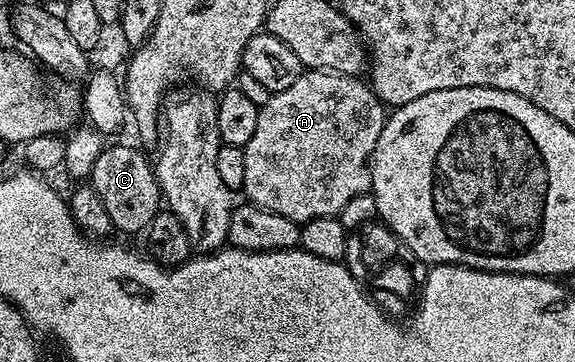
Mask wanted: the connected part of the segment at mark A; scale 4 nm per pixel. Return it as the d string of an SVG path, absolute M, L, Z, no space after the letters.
M312 69L302 70L300 77L295 81L295 85L287 85L287 89L274 91L269 96L267 105L263 105L259 113L259 121L255 125L255 134L251 136L251 141L247 141L245 146L245 160L247 161L245 176L243 177L243 195L248 202L257 207L267 209L271 213L279 213L291 221L303 224L312 219L327 217L328 215L340 216L343 205L351 201L351 197L359 197L366 194L373 185L373 172L371 170L371 160L373 150L379 141L379 133L383 133L383 125L387 118L386 104L378 99L372 86L368 82L352 75L342 75L332 71L315 71Z

